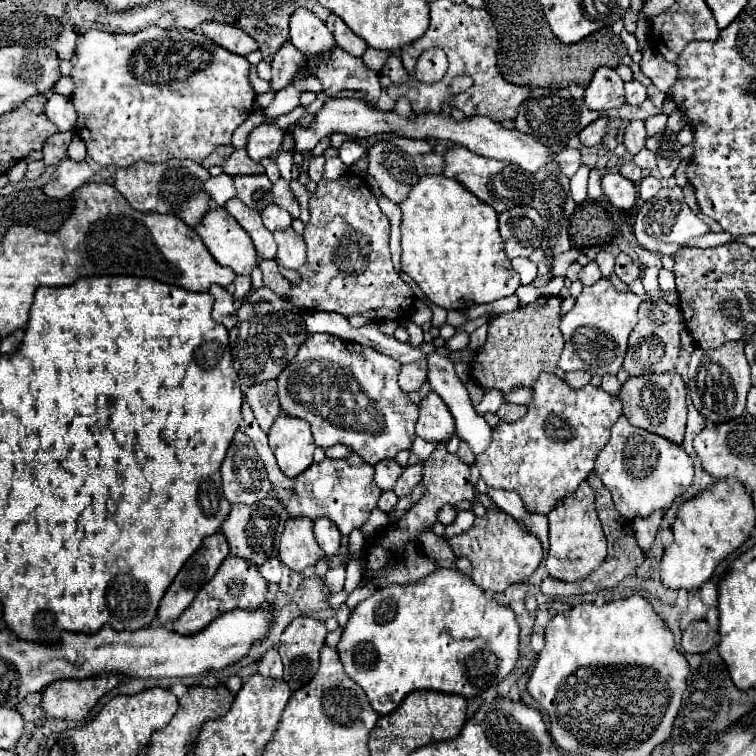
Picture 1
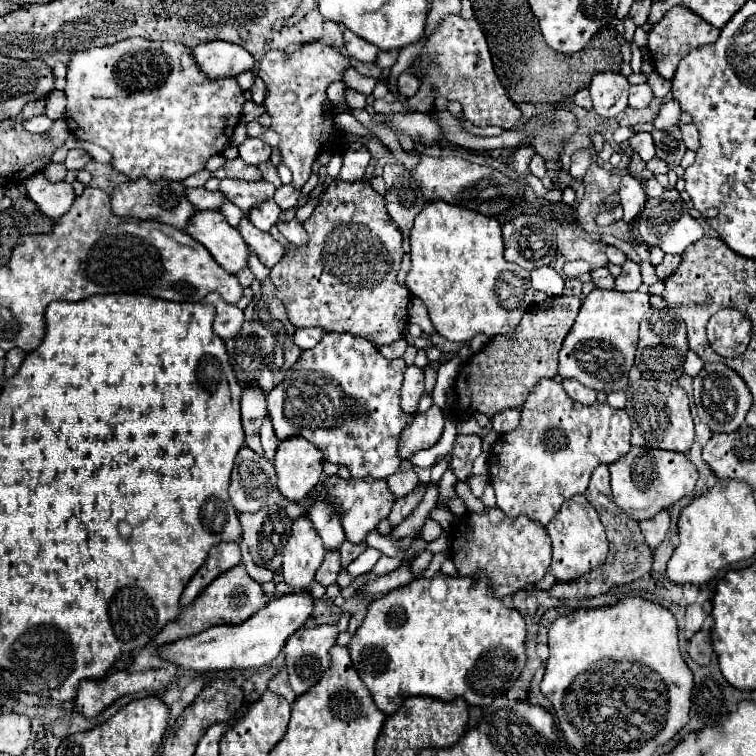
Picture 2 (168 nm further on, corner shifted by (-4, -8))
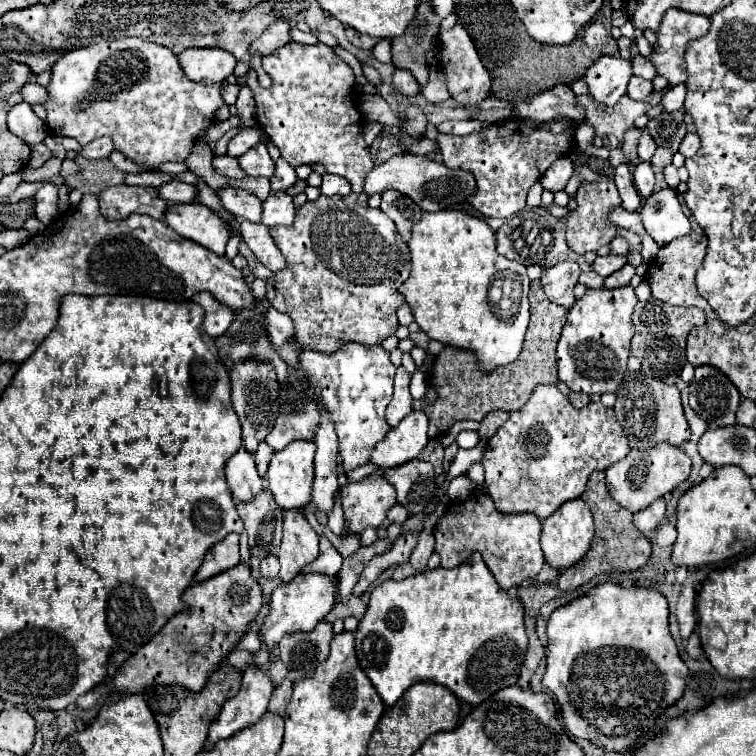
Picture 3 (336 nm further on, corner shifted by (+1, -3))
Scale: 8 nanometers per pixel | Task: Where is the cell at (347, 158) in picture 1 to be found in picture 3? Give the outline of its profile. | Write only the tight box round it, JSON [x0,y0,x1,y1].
[320,174,350,196]

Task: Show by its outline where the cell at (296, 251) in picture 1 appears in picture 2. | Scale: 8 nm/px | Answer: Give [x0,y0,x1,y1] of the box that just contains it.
[277,219,307,245]

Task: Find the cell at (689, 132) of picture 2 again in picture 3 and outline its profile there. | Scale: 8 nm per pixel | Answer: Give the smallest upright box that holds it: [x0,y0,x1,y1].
[678,132,700,158]

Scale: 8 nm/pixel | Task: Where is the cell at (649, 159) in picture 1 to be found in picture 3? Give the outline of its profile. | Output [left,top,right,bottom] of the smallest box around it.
[650,148,672,168]

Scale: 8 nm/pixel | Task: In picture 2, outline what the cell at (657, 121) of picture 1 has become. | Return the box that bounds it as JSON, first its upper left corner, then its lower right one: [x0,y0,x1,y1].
[653,99,681,129]

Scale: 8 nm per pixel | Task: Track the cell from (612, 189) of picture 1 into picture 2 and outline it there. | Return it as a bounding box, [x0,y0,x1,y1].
[619,173,647,223]

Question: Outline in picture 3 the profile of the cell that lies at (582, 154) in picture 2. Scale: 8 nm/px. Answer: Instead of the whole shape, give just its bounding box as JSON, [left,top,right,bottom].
[540,156,574,192]

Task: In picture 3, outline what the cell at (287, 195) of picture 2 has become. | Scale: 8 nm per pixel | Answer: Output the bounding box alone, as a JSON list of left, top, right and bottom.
[270,160,296,192]

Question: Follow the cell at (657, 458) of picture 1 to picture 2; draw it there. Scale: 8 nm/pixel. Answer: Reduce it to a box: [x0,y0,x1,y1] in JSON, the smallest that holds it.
[609,447,697,521]

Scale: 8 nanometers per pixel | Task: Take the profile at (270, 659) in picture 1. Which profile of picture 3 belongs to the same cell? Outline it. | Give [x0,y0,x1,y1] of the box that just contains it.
[268,678,292,714]

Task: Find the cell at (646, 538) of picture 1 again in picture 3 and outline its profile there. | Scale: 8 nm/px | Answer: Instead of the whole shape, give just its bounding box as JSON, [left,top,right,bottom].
[634,500,666,536]

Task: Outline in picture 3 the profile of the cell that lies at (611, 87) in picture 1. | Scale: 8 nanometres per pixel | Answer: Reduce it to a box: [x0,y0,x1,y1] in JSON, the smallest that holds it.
[586,56,632,106]

